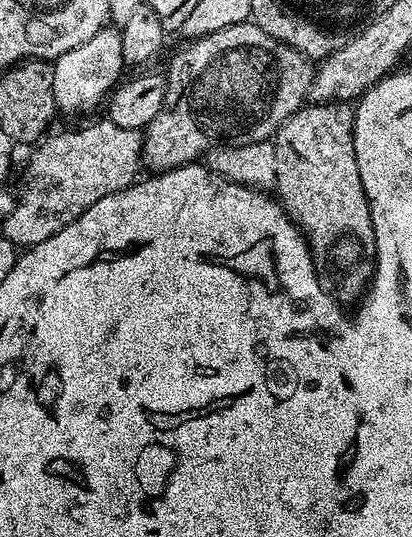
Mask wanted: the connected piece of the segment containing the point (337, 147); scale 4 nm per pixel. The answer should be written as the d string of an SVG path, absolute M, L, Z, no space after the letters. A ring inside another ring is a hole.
M346 102L307 103L280 125L272 137L272 143L276 150L274 188L277 199L286 209L286 215L302 229L322 287L333 293L339 304L353 305L373 280L376 267L374 227L356 166L354 108Z

